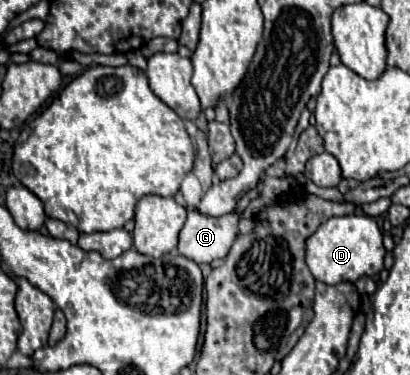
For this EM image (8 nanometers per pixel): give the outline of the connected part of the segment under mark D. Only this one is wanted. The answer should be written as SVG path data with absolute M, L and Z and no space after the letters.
M346 215L332 217L322 223L312 237L306 239L306 265L316 281L336 285L340 281L358 281L360 277L374 273L378 275L384 269L384 243L382 233L376 221L368 215Z

